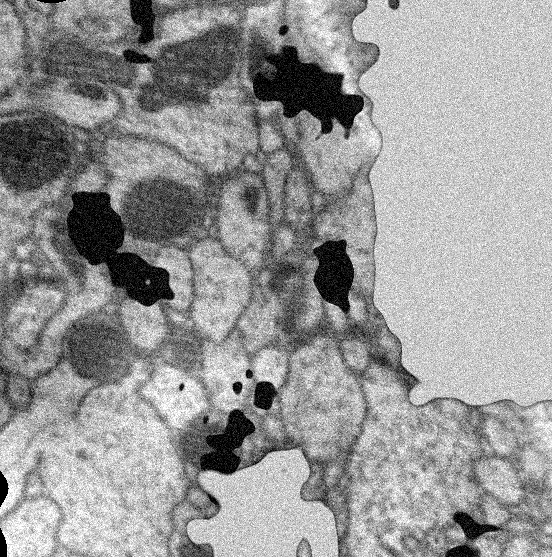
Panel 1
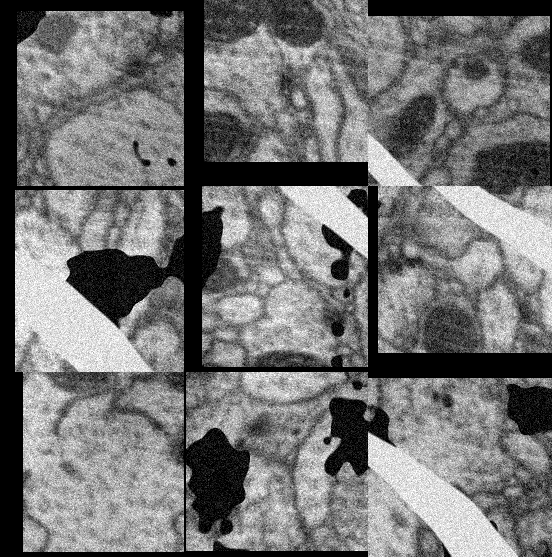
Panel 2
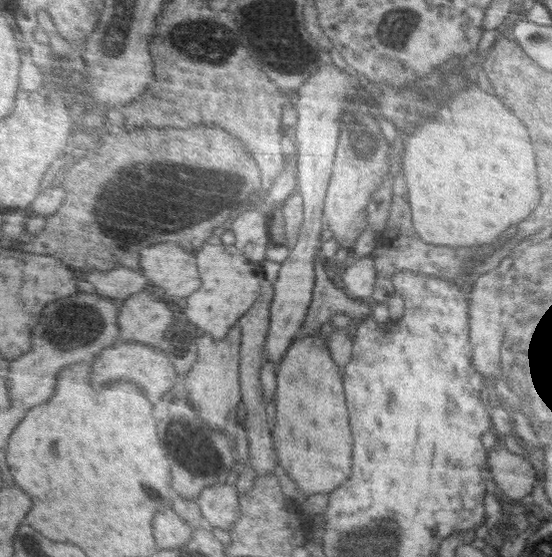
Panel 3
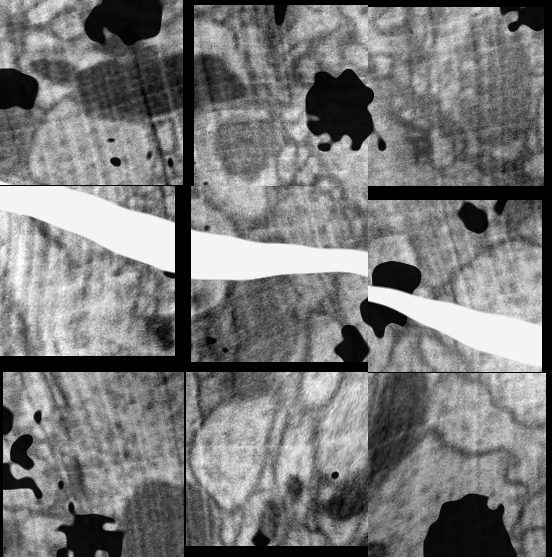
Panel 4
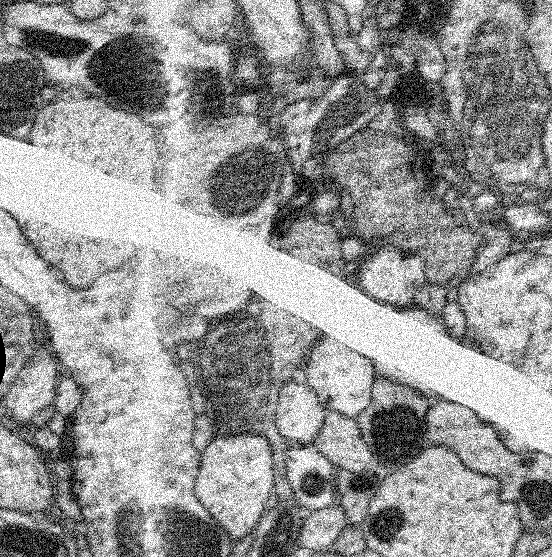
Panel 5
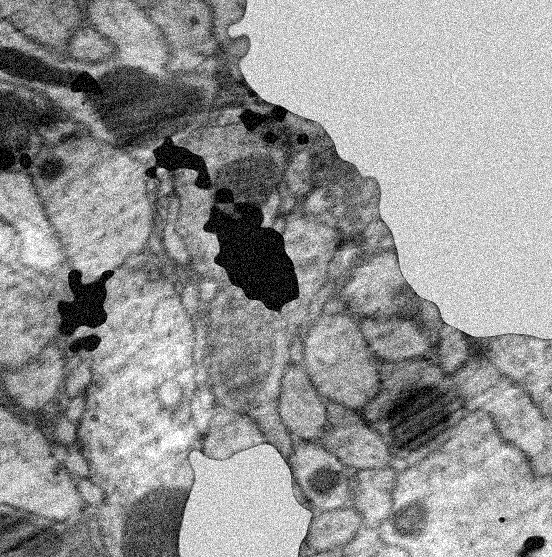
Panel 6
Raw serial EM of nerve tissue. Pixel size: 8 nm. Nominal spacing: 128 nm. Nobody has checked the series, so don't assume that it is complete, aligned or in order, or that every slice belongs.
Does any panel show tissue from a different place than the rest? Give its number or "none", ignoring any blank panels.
none

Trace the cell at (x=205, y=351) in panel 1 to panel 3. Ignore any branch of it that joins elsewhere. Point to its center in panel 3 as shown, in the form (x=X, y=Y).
(x=213, y=384)

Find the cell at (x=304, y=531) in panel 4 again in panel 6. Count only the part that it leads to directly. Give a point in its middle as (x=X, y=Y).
(x=331, y=530)

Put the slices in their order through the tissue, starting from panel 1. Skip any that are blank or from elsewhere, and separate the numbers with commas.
1, 2, 3, 4, 5, 6

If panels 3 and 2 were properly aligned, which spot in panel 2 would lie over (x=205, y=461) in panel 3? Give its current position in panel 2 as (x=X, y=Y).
(x=219, y=285)

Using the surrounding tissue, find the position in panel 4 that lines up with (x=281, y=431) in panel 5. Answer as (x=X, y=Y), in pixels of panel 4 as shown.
(x=295, y=406)

